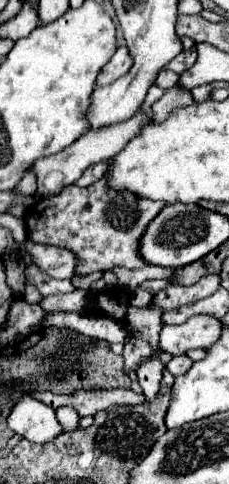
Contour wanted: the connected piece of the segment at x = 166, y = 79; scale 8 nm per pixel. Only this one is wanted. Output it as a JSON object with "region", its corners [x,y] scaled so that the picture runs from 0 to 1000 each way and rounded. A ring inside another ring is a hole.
{"region":[[[707,145],[707,149],[690,153],[690,161],[681,161],[681,174],[690,174],[699,182],[734,186],[734,182],[751,182],[777,165],[786,165],[786,153],[769,153],[769,149],[734,149],[734,145]]]}

